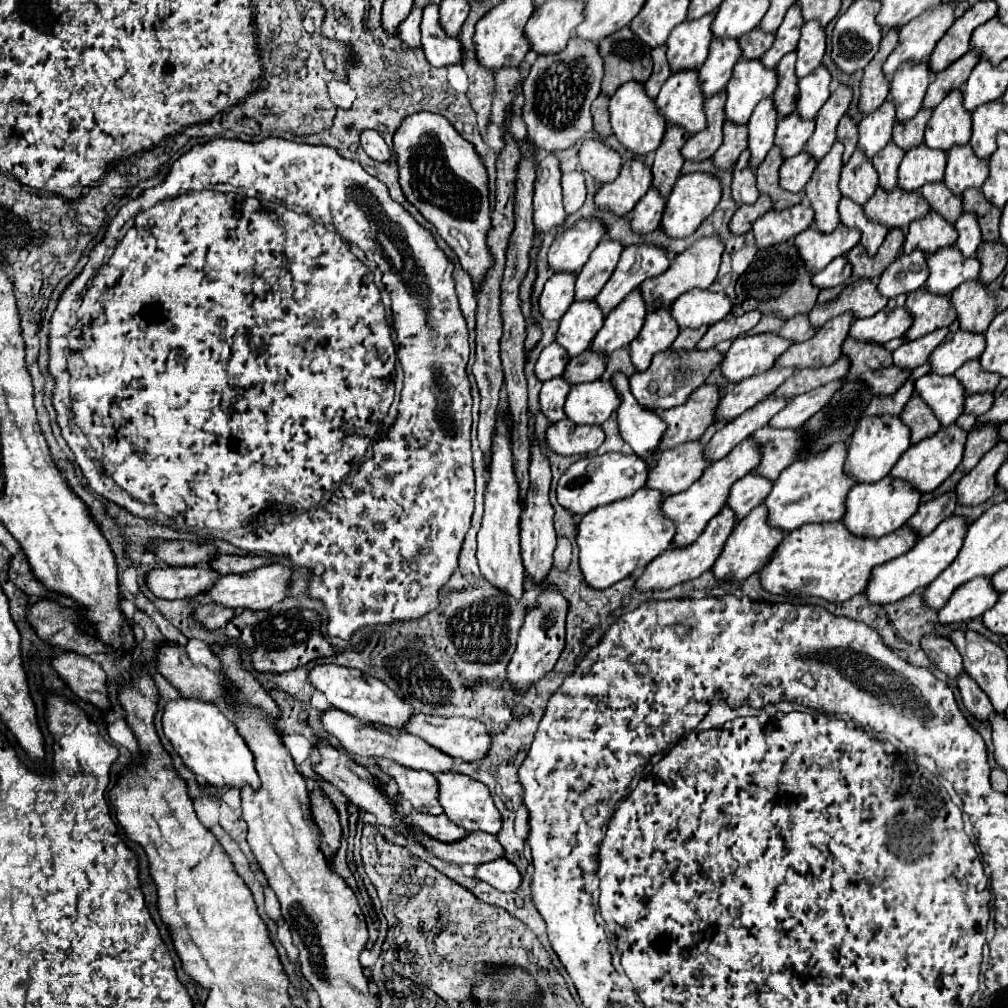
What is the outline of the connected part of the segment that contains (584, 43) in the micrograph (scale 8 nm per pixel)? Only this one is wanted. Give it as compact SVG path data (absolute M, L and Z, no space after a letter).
M570 38L570 44L556 54L538 56L530 74L524 80L524 122L528 126L528 138L536 148L558 152L570 148L576 140L584 138L592 130L590 104L600 94L602 84L602 56L598 56L598 44L590 40Z

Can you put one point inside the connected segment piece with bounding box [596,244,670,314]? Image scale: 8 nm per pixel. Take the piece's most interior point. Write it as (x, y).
(637, 263)

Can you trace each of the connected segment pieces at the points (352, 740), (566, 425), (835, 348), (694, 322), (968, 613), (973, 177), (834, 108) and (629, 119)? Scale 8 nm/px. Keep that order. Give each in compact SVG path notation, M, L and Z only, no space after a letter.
M336 708L326 710L322 716L322 724L324 728L334 734L342 746L350 752L350 754L358 754L358 756L378 756L378 758L388 758L394 760L406 768L412 770L426 770L430 774L444 774L452 770L452 758L446 756L444 752L432 748L428 742L424 742L422 738L406 732L406 730L396 730L396 728L386 728L386 726L376 726L376 724L366 724L354 716L348 716L346 712L340 712Z
M568 418L554 422L546 432L546 442L550 450L562 456L584 456L594 454L604 442L604 430L598 428L578 428L578 424L570 424Z
M844 312L842 316L828 320L822 328L816 330L816 334L810 340L792 344L778 358L776 366L792 366L792 368L830 366L834 360L840 358L842 342L846 340L846 332L850 330L852 322L854 316L850 316L850 312Z
M690 290L682 294L670 310L680 328L698 328L726 318L732 312L732 302L722 292Z
M974 578L966 586L956 588L952 592L952 598L948 604L940 610L940 622L942 624L954 624L954 622L966 622L982 616L986 610L990 610L998 602L998 592L994 592L994 586L986 578Z
M970 144L950 148L944 182L954 194L962 194L966 188L982 188L986 178L988 160L974 156Z
M840 84L838 90L826 100L822 110L816 116L816 130L806 144L806 152L810 152L816 160L822 160L836 140L836 126L840 118L846 114L852 102L852 88Z
M626 82L616 90L616 94L610 98L610 122L616 138L638 156L656 150L666 132L666 120L662 120L662 114L658 108L654 108L654 98L646 96L642 82Z

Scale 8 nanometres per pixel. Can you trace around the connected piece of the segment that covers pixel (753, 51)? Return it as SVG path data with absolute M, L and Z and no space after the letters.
M754 28L754 32L748 32L746 36L742 36L742 40L738 40L742 46L742 56L750 60L762 58L770 50L774 38L776 38L774 34L766 34L760 28Z

